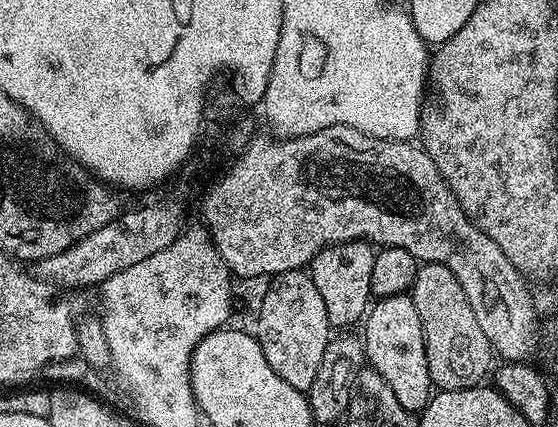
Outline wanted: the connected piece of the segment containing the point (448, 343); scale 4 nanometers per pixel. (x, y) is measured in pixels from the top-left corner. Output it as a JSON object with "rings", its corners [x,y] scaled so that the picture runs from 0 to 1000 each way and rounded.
{"rings":[[[762,616],[744,644],[733,689],[740,714],[747,714],[747,742],[754,742],[774,899],[790,916],[860,904],[880,859],[884,824],[876,789],[869,789],[841,714],[841,696],[833,696],[833,677],[826,677],[826,658],[805,639],[797,618]]]}

